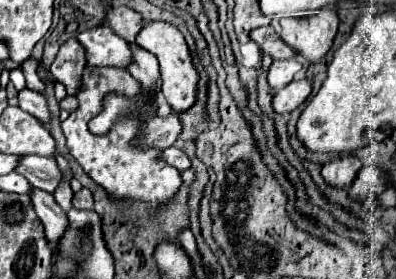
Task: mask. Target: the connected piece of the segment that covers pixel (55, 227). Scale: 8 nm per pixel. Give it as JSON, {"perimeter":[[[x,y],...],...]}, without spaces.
{"perimeter":[[[33,189],[31,201],[37,211],[37,217],[45,227],[45,239],[49,241],[51,247],[57,247],[57,241],[61,239],[61,235],[65,235],[69,225],[65,211],[55,203],[51,193],[45,193],[41,189]]]}

